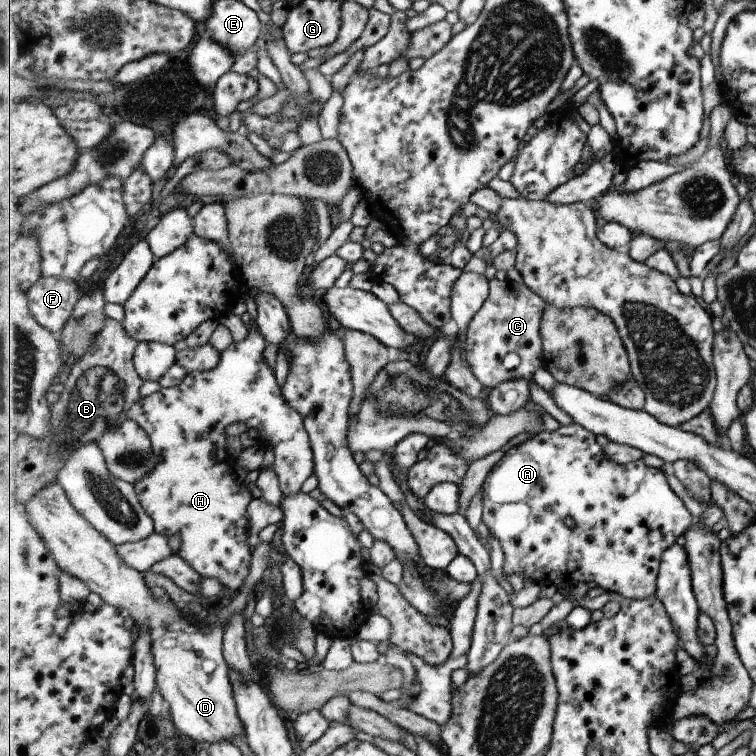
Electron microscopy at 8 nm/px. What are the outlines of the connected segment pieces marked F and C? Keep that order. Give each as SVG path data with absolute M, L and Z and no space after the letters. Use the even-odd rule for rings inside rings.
M41 277L28 289L30 312L45 328L62 332L78 304L78 282L59 277Z
M490 280L489 298L471 320L465 334L467 360L484 387L494 389L503 382L521 378L534 380L533 374L544 366L541 323L546 305L525 283Z

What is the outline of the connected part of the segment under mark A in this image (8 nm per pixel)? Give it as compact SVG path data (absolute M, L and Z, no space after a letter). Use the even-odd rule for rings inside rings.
M573 422L568 426L562 426L555 432L543 431L539 434L531 436L529 440L511 448L505 454L499 464L488 475L487 485L482 489L484 502L484 524L489 528L493 537L496 537L504 552L503 574L505 577L521 576L524 581L533 580L540 585L553 584L558 588L574 588L579 582L595 582L597 586L602 587L605 591L617 592L625 599L629 600L645 600L655 596L658 591L658 574L660 572L660 564L662 556L666 550L669 550L679 538L683 538L685 532L691 528L695 517L687 506L683 504L683 500L671 490L669 482L667 482L667 473L647 466L643 459L635 460L625 465L617 464L614 460L609 460L605 456L605 450L601 444L597 442L597 436L594 432L589 432L587 428ZM567 518L574 520L573 526L569 527L565 524Z

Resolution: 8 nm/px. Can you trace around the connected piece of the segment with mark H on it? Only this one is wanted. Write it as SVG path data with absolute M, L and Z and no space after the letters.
M250 331L249 336L243 340L243 342L234 342L221 353L221 362L219 366L210 371L205 372L191 372L185 378L185 380L175 388L161 388L152 395L140 398L130 409L126 410L126 415L129 419L135 420L141 425L141 428L145 429L145 432L149 434L153 450L155 454L159 456L160 460L157 462L157 466L153 468L153 472L149 472L145 478L141 478L139 482L135 482L135 488L137 489L140 500L142 501L143 508L146 508L147 514L153 518L155 523L155 533L161 534L161 536L172 537L178 535L181 539L181 550L179 554L191 565L201 576L216 578L223 584L222 594L219 596L232 597L238 594L241 590L241 586L245 584L247 576L249 576L251 562L253 560L253 552L251 546L249 546L249 538L251 538L251 528L249 528L249 522L247 522L247 510L243 508L235 508L235 476L225 476L225 464L223 464L223 456L225 456L225 440L228 440L225 434L225 428L234 422L243 422L248 428L254 428L258 430L262 435L262 443L265 441L271 444L273 452L275 454L274 468L279 476L281 490L285 495L295 496L295 494L301 493L303 484L307 479L315 475L315 463L314 463L314 448L311 444L309 433L307 432L307 420L297 412L283 396L281 386L279 386L279 380L275 376L275 370L265 362L265 348L267 348L268 342L265 340L265 336L261 334L261 331Z

